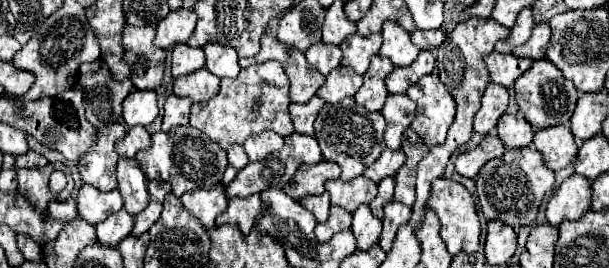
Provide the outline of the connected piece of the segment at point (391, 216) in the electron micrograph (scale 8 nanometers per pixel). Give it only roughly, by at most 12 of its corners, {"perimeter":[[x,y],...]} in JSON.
{"perimeter":[[390,201],[384,207],[384,229],[378,245],[390,251],[402,223],[410,207]]}

